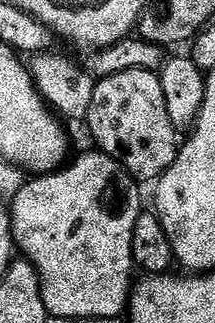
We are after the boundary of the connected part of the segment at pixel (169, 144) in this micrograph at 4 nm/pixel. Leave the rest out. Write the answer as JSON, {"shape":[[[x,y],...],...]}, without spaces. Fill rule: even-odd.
{"shape":[[[151,70],[119,72],[119,76],[100,79],[91,90],[87,125],[93,133],[94,140],[97,141],[96,149],[106,154],[125,171],[126,175],[134,179],[135,177],[150,178],[150,180],[160,178],[161,173],[173,162],[179,149],[179,134],[167,116],[161,79]]]}

